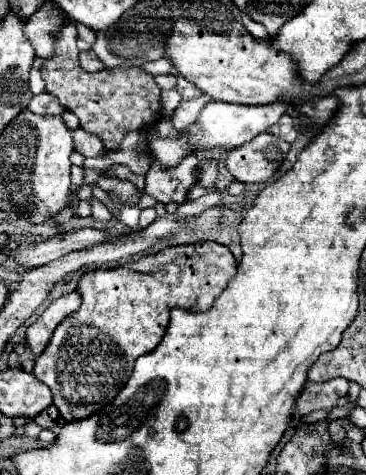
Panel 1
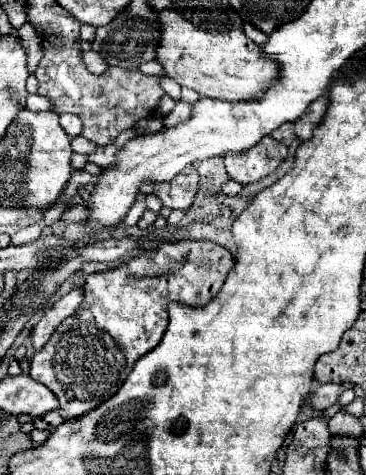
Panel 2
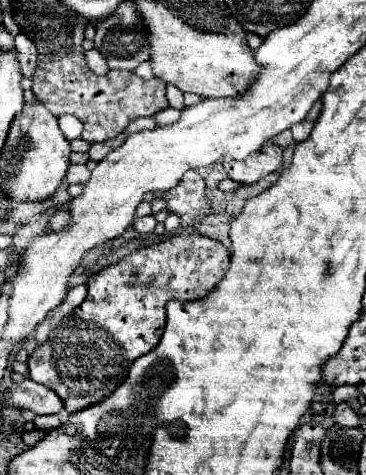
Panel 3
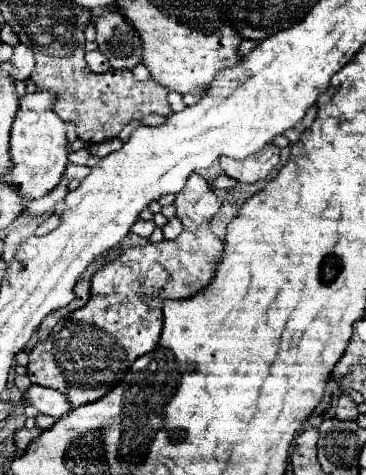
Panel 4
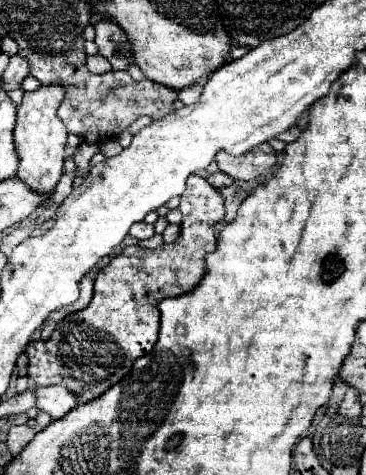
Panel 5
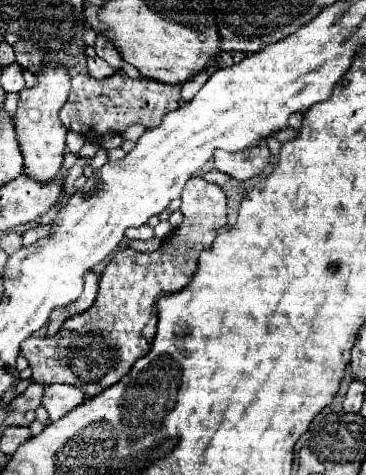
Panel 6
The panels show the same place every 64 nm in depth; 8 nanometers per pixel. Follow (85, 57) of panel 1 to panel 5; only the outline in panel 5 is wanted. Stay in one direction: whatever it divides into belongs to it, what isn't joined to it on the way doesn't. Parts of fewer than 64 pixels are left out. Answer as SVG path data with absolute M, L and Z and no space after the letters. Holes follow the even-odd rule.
M88 56L88 60L86 60L86 66L88 66L88 70L92 72L92 74L106 74L106 72L110 72L112 70L112 66L108 64L108 60L104 60L102 56Z

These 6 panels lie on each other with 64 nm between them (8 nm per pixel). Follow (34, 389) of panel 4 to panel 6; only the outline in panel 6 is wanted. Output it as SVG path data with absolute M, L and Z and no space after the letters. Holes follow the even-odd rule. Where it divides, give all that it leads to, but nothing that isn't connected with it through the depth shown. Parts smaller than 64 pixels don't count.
M52 384L46 388L42 404L50 414L50 420L56 422L62 416L66 416L70 410L80 406L84 400L86 400L86 394L80 388L70 384Z

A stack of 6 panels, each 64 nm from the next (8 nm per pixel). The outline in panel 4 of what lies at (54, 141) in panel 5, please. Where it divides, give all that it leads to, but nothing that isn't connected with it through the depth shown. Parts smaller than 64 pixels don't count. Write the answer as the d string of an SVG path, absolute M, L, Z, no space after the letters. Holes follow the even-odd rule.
M38 90L34 94L26 94L20 100L20 108L12 124L10 154L12 154L14 170L4 178L10 184L16 184L16 188L20 188L20 192L24 192L24 198L28 200L42 198L50 190L54 190L60 178L64 176L64 168L68 162L66 128L64 122L52 110L54 102L56 102L56 92Z

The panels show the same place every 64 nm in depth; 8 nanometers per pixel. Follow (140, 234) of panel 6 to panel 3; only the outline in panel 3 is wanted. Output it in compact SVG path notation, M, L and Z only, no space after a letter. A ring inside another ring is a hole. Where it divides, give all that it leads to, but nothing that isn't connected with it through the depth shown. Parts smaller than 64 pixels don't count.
M144 216L144 218L136 218L132 228L140 234L152 234L154 232L154 226L156 226L156 220L154 216Z

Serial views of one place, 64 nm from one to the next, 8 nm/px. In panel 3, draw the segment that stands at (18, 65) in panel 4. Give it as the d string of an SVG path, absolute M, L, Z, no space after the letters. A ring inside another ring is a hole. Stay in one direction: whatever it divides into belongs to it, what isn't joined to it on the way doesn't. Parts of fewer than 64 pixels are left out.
M20 34L14 38L14 46L16 46L14 50L18 54L22 76L30 78L32 72L36 70L36 56L38 56L36 46L32 46L32 40L26 40L26 36L20 36Z

